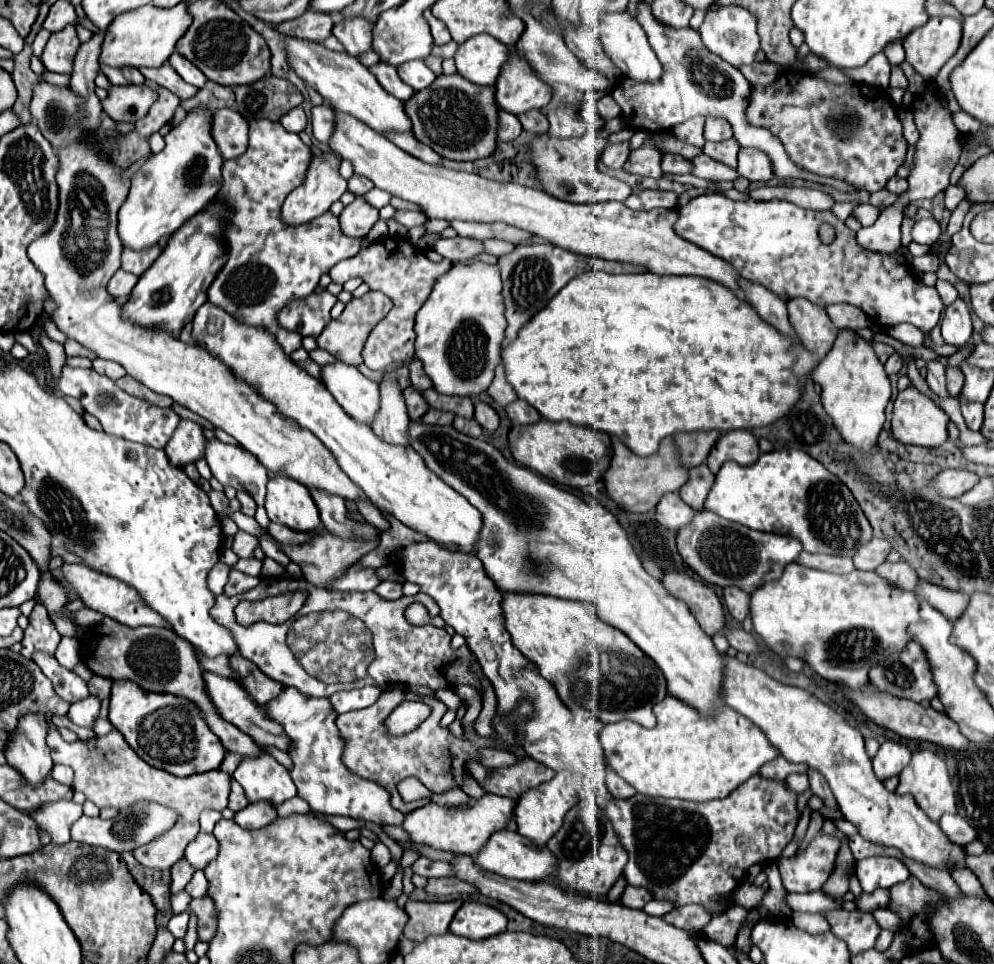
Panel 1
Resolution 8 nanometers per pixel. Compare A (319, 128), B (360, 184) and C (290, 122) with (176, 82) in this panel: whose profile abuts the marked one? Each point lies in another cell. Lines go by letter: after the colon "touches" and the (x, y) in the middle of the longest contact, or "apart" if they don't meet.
A: apart
B: apart
C: apart

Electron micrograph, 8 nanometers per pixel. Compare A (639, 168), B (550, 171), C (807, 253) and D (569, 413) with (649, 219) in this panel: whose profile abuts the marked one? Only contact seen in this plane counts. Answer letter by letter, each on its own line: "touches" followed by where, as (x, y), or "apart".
A: apart
B: touches (577, 202)
C: touches (702, 248)
D: touches (701, 277)

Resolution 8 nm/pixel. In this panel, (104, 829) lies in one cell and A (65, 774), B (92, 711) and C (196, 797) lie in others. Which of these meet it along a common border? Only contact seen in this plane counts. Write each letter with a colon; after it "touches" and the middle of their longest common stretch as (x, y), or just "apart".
A: apart
B: apart
C: touches (162, 804)

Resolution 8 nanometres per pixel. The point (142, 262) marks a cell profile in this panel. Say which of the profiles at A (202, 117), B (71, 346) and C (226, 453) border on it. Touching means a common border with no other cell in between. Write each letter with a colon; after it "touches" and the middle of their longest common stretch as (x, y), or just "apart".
A: touches (140, 249)
B: apart
C: apart

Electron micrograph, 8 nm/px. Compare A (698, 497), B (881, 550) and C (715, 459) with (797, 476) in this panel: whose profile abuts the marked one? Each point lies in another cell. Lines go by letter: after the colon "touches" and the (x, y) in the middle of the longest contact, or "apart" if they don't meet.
A: touches (709, 490)
B: touches (862, 545)
C: touches (738, 463)

